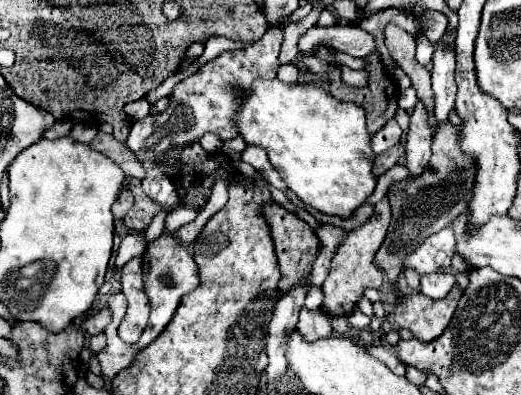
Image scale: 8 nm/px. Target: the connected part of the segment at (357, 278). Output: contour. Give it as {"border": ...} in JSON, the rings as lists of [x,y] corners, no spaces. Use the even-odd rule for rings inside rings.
{"border":[[[387,197],[381,199],[377,205],[375,205],[375,210],[373,217],[347,233],[345,241],[339,245],[339,249],[335,251],[333,255],[333,261],[331,261],[331,271],[321,287],[323,291],[323,313],[331,313],[331,317],[341,317],[341,315],[349,315],[355,307],[357,307],[357,301],[363,297],[363,291],[367,287],[381,287],[383,283],[383,273],[381,269],[373,263],[375,259],[375,253],[377,249],[381,247],[383,239],[385,239],[388,228],[391,222],[391,207],[389,207],[389,201]]]}

